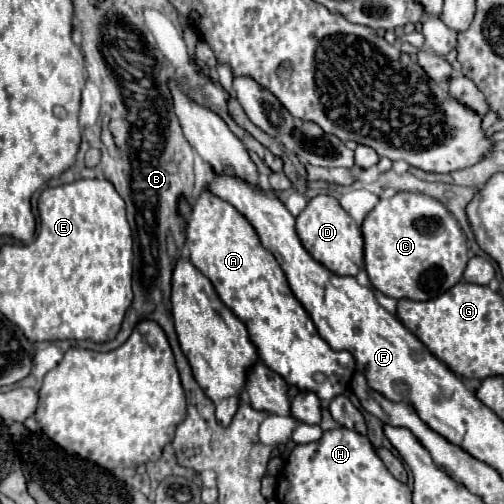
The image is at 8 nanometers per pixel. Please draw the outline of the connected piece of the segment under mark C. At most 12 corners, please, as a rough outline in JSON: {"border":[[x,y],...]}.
{"border":[[425,194],[379,200],[365,270],[391,298],[431,300],[467,266],[457,220]]}

